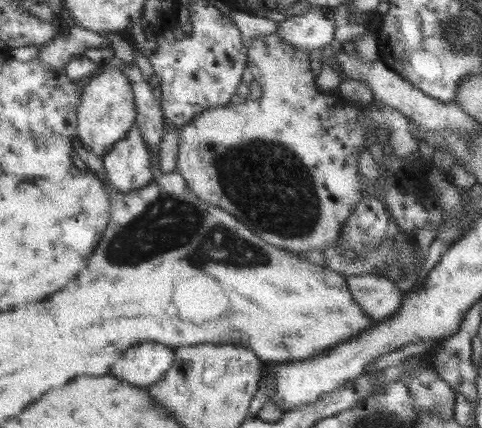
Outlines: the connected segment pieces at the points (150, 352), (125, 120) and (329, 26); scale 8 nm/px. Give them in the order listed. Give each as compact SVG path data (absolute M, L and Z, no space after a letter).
M143 342L126 349L108 375L136 386L154 385L174 364L174 348L159 342Z
M109 62L100 74L86 83L83 92L78 109L79 137L88 150L103 156L114 144L122 141L135 124L136 105L132 85L122 69Z
M312 6L304 15L279 22L275 32L288 46L312 50L323 48L334 39L337 28L335 7Z

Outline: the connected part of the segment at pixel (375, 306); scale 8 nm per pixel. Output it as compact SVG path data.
M350 275L345 281L352 298L368 316L383 321L398 312L404 292L382 275Z

